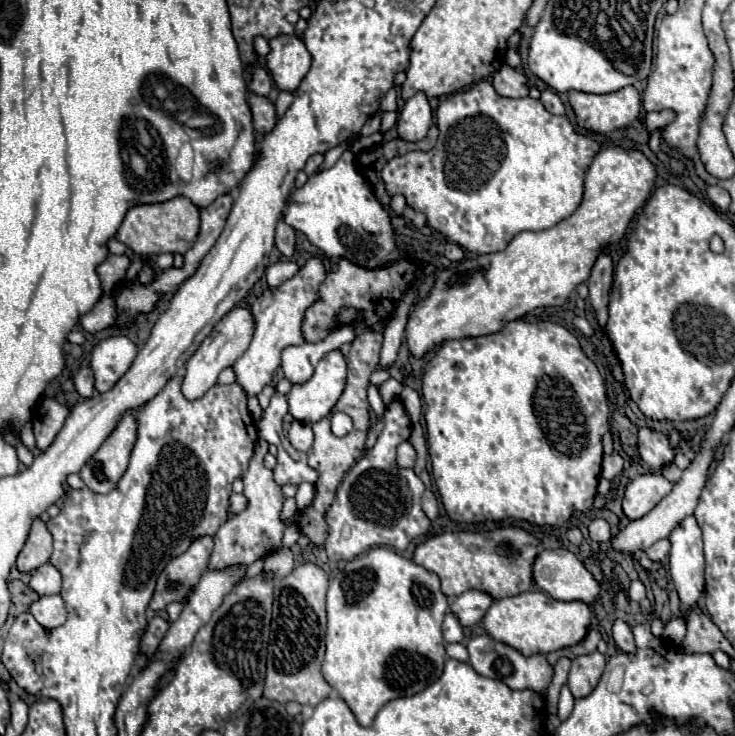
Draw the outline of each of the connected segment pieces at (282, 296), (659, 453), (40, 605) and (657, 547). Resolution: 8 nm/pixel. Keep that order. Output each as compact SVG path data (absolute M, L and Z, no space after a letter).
M309 259L295 277L281 283L277 289L269 291L269 295L261 295L251 305L251 315L255 321L255 331L249 349L233 363L233 371L237 383L247 393L247 397L255 397L261 393L265 385L271 383L277 367L281 365L281 351L289 345L303 345L305 337L301 333L305 311L319 301L319 285L325 279L325 267L319 259Z
M639 431L639 443L637 443L641 459L653 469L659 471L663 465L673 461L675 451L669 447L667 435L657 431Z
M61 595L41 597L39 601L35 601L31 605L31 615L47 629L59 627L59 625L63 625L63 621L67 621L65 601L63 601Z
M663 537L663 539L655 541L651 547L647 547L647 549L645 549L645 553L647 553L647 557L649 557L651 561L661 563L661 561L669 555L669 549L671 549L671 543L669 543L669 539L667 539L667 537Z

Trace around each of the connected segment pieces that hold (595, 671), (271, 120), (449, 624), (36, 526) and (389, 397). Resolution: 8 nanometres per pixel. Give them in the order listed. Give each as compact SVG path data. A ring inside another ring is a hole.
M599 651L573 659L567 685L569 685L575 699L587 697L595 689L601 673L605 669L605 663L607 663L607 657L601 655Z
M249 95L247 103L251 107L253 113L253 129L257 133L269 133L275 127L275 105L267 99L267 97L259 97L259 95Z
M453 613L445 615L443 621L443 637L447 643L461 643L463 641L463 627L459 625L459 621L455 619Z
M35 519L31 525L29 539L17 557L17 569L21 573L33 573L35 569L39 569L39 565L45 565L49 561L51 551L53 551L51 533L41 519Z
M389 379L389 381L385 381L385 383L379 387L379 391L381 391L383 401L385 401L385 403L391 403L391 401L403 391L403 383L397 381L397 379Z

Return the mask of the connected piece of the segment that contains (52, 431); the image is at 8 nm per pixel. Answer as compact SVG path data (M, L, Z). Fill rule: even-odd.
M43 399L43 403L35 409L33 433L37 439L37 447L41 451L45 451L51 445L51 441L63 427L65 419L67 419L67 407L53 399Z

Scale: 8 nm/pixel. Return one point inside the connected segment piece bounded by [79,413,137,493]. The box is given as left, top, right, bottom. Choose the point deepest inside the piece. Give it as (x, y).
(103, 471)

